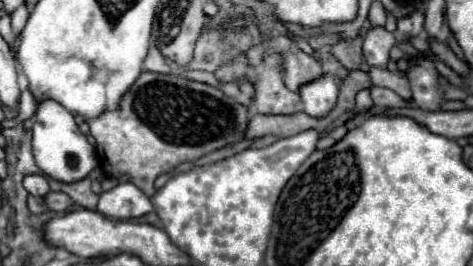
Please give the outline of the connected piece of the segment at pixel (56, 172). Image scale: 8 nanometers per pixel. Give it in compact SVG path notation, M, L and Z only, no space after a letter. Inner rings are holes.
M41 100L35 112L35 124L31 132L33 132L35 162L43 170L43 174L61 182L77 182L97 166L95 148L87 142L85 134L81 134L73 114L65 110L59 102Z

